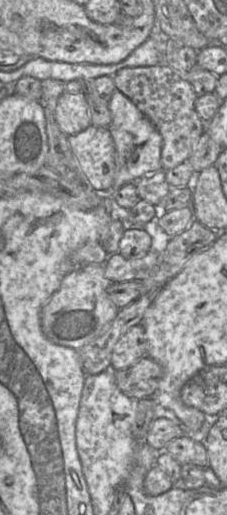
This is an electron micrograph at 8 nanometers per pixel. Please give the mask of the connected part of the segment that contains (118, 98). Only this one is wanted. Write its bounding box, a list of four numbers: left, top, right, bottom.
[108,88,162,200]

